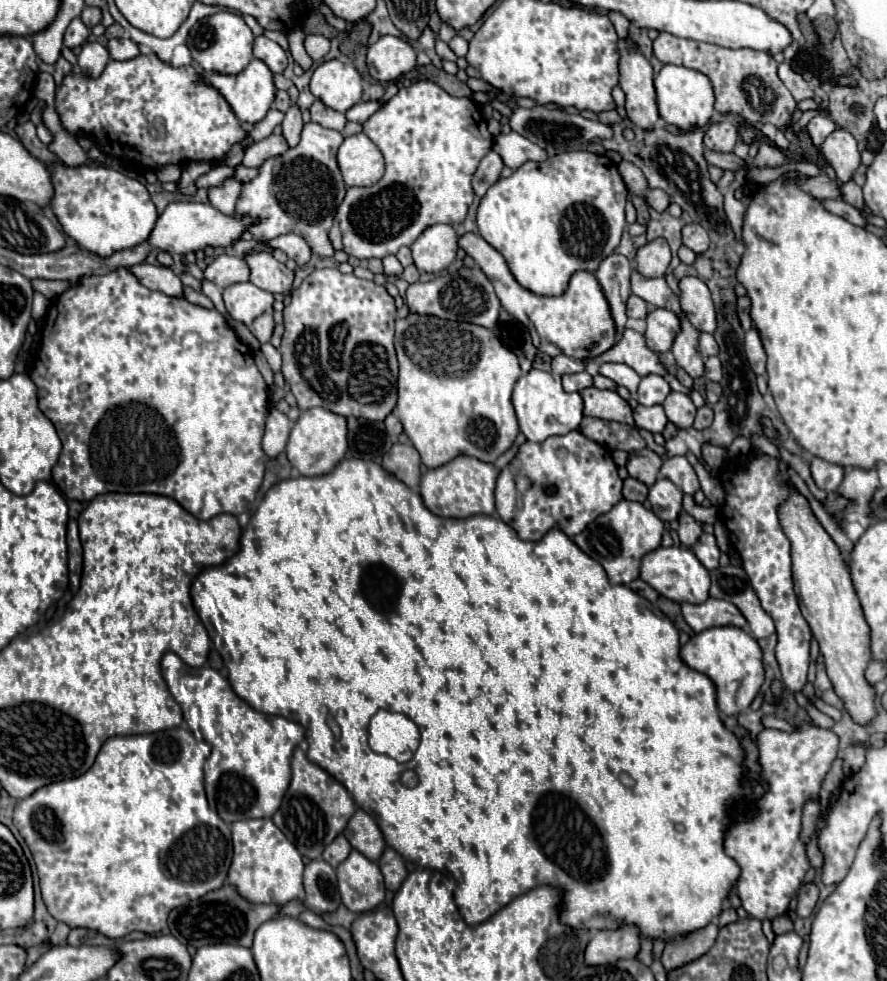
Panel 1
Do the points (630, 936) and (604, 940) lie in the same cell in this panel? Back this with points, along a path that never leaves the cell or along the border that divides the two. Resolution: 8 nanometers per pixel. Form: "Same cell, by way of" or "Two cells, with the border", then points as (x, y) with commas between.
Same cell, by way of (618, 953)

